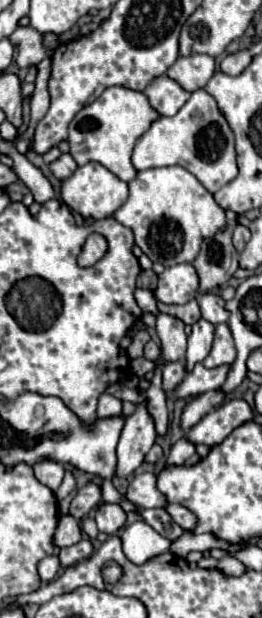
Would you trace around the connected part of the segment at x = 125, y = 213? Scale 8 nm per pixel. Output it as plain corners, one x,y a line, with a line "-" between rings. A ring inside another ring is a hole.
181,166
149,168
137,172
131,182
143,184
131,190
129,200
113,214
113,218
135,232
135,244
151,262
161,262
165,266
193,262
203,238
215,234
227,222
225,210
217,206
213,194
209,194
209,190

